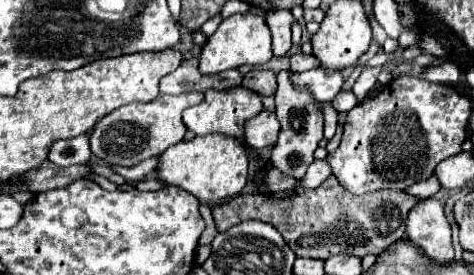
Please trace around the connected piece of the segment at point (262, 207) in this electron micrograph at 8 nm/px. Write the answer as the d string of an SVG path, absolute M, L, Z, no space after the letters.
M330 175L316 189L294 189L282 193L242 193L226 203L214 205L212 215L218 223L218 231L244 219L260 219L272 223L296 257L328 259L330 255L380 255L392 243L398 243L406 233L406 219L412 207L418 205L418 197L406 191L372 191L366 195L354 195L346 191L334 175Z

